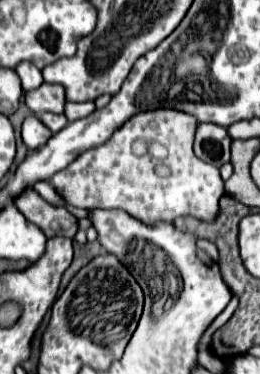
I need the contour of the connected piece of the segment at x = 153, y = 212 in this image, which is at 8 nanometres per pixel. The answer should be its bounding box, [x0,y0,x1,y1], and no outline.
[53,109,223,223]

